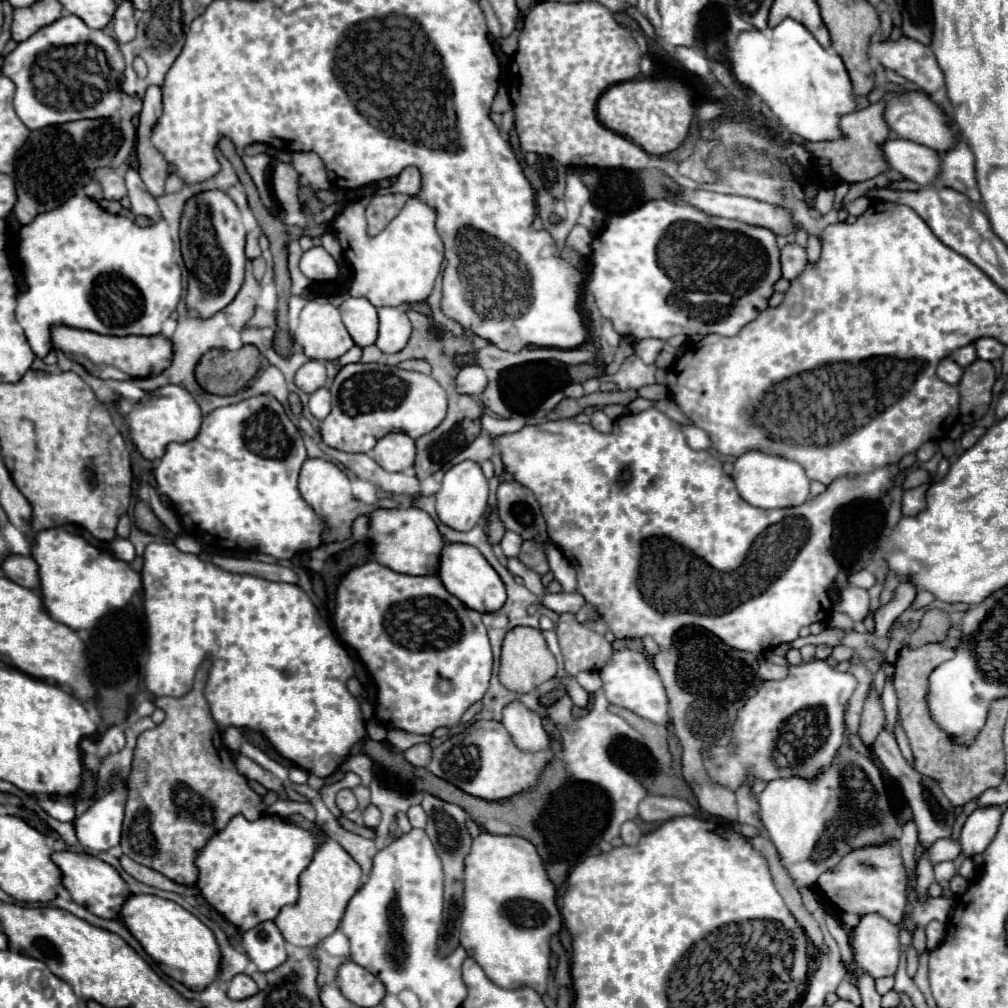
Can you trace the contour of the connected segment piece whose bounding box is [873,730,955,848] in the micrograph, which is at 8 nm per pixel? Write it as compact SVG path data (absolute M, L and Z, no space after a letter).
M881 730L877 740L873 742L873 754L877 756L877 760L883 764L883 768L887 770L887 774L901 786L903 794L905 794L905 800L913 812L913 820L919 828L919 842L929 848L935 840L939 838L949 838L951 836L951 828L953 828L953 822L955 822L955 808L947 802L945 794L941 792L941 788L937 786L935 780L927 778L927 776L921 776L915 768L911 768L905 758L901 756L899 752L899 746L895 742L895 736L887 730Z

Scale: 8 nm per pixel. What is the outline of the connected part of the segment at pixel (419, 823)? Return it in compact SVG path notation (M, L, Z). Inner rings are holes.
M413 806L413 808L409 808L407 816L409 816L409 822L413 824L413 828L423 828L425 822L427 822L427 816L423 814L423 808L421 808L421 806Z

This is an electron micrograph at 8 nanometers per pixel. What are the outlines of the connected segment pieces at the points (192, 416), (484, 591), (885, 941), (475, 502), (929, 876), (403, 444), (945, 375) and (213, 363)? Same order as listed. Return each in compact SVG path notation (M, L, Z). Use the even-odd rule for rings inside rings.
M161 386L157 392L147 394L135 408L127 414L131 442L141 454L141 458L155 462L163 456L169 442L187 442L195 438L201 426L201 410L187 390L181 386Z
M455 542L443 544L437 578L443 582L447 592L455 594L471 610L495 612L505 604L507 596L505 596L505 586L503 586L501 578L489 566L489 562L483 558L483 554L469 544L455 544Z
M865 914L861 916L859 924L855 928L847 930L851 938L851 962L843 962L847 968L851 982L857 986L861 974L871 974L873 978L883 978L883 976L893 976L899 964L899 926L887 922L879 914Z
M465 460L445 472L443 482L441 482L441 490L435 494L437 516L445 526L449 526L453 530L471 530L485 514L487 496L489 496L489 486L487 486L487 478L483 476L479 464Z
M923 856L923 858L919 860L919 864L917 864L917 892L919 892L921 896L925 896L929 884L931 884L933 880L935 880L935 878L933 878L933 866L931 866L931 862L927 860L927 856Z
M391 432L387 436L383 436L375 448L361 453L375 458L375 462L381 468L385 468L387 472L401 472L401 470L413 466L413 462L415 462L415 442L407 434Z
M943 358L943 362L937 366L937 376L949 384L957 384L963 374L963 368L957 366L951 358Z
M243 346L237 352L221 350L215 358L211 350L199 360L195 378L203 392L231 396L247 386L247 382L257 374L259 366L261 356L255 346Z

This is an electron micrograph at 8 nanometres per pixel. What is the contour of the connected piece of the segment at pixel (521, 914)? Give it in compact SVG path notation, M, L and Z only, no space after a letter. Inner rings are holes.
M481 832L465 860L465 898L461 914L461 934L459 942L471 958L479 962L485 974L501 988L533 986L539 994L547 988L549 972L549 938L561 930L561 914L555 906L555 886L549 882L541 856L535 846L517 836L495 836Z

